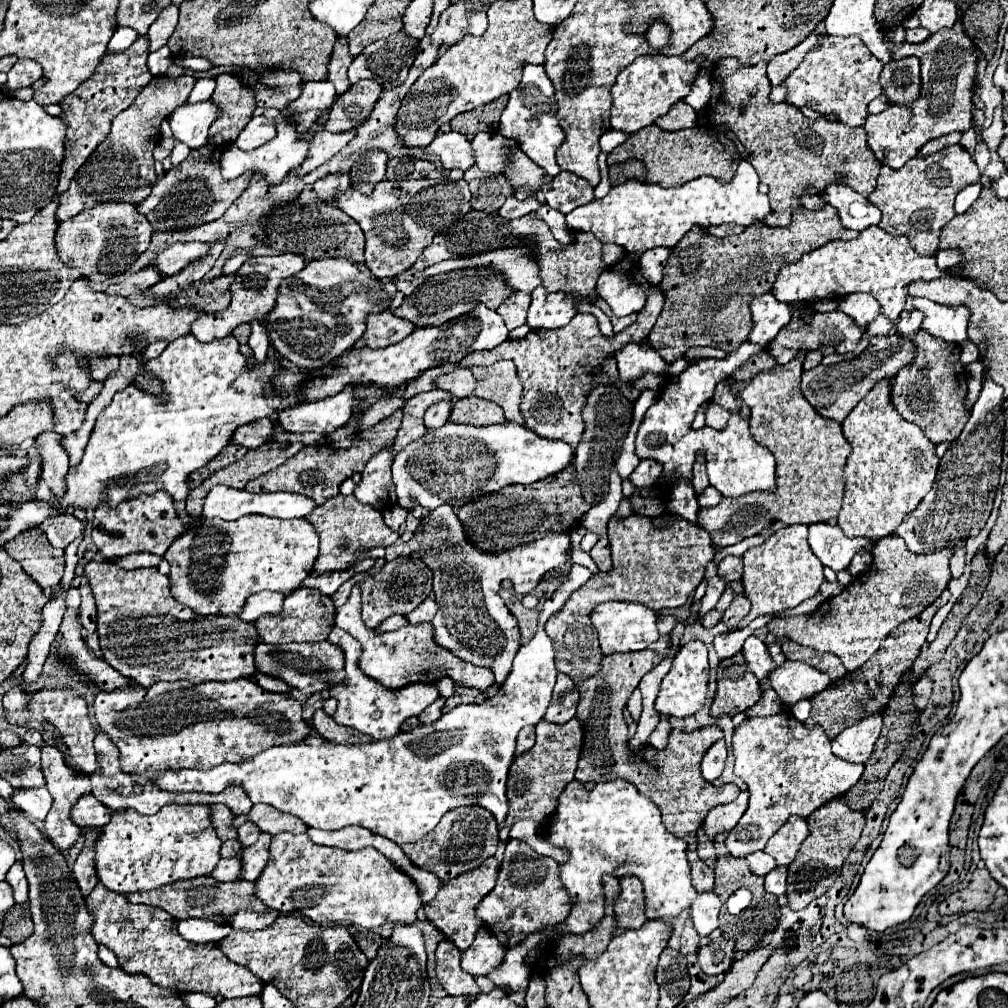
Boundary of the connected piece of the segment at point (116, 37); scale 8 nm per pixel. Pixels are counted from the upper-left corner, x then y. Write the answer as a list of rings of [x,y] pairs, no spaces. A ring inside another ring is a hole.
[[[119,27],[119,29],[113,33],[113,37],[111,37],[109,45],[107,45],[107,51],[109,51],[109,53],[121,53],[121,51],[125,51],[127,47],[131,47],[137,37],[139,37],[139,35],[137,35],[133,29],[129,29],[129,27]]]

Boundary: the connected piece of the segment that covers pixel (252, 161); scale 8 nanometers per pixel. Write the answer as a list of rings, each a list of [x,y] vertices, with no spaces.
[[[267,109],[267,111],[263,111],[263,115],[275,117],[275,121],[277,121],[277,135],[273,137],[273,141],[269,141],[269,143],[265,143],[265,145],[261,145],[261,147],[257,147],[255,151],[249,151],[249,153],[237,149],[235,145],[229,145],[223,151],[223,155],[221,155],[221,175],[223,175],[223,179],[231,181],[231,179],[237,179],[237,177],[241,177],[245,173],[253,173],[253,175],[263,175],[263,179],[269,183],[269,187],[275,187],[293,169],[297,169],[301,165],[301,161],[305,159],[305,149],[309,147],[309,137],[313,137],[317,125],[313,125],[313,129],[309,129],[309,133],[303,139],[299,139],[295,129],[293,129],[293,123],[285,121],[281,111]]]

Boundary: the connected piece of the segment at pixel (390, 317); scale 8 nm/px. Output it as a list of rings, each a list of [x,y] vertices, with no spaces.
[[[381,311],[381,313],[369,313],[367,315],[367,329],[363,333],[363,341],[369,349],[379,349],[393,345],[407,337],[415,325],[409,321],[395,317],[391,311]]]

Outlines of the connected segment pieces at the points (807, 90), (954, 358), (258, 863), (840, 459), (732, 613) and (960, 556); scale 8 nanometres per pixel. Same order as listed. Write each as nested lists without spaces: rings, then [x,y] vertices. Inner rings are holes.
[[[823,35],[821,41],[807,51],[805,59],[793,69],[785,79],[783,87],[787,89],[785,103],[801,109],[809,107],[821,115],[835,115],[837,121],[849,127],[861,127],[867,119],[867,105],[881,95],[879,73],[883,63],[869,53],[859,37],[829,37]]]
[[[919,331],[913,337],[915,359],[905,365],[893,379],[891,401],[897,413],[919,425],[923,433],[937,445],[941,441],[955,441],[955,437],[963,431],[969,413],[963,409],[963,399],[967,393],[967,377],[965,367],[959,361],[959,345],[949,345],[947,341],[935,339],[933,335]]]
[[[261,833],[257,843],[243,849],[243,871],[241,871],[241,879],[249,879],[255,881],[263,867],[267,865],[269,859],[269,845],[271,845],[271,835],[269,833]]]
[[[797,357],[797,361],[791,361],[789,365],[777,365],[773,371],[759,373],[741,391],[741,399],[751,407],[751,419],[749,419],[751,435],[755,437],[755,441],[759,445],[765,445],[777,461],[777,491],[749,493],[749,495],[743,495],[737,499],[723,497],[723,501],[719,505],[701,509],[697,523],[699,523],[699,527],[703,527],[711,533],[713,545],[717,545],[717,547],[735,545],[747,537],[753,537],[753,535],[761,533],[761,529],[765,529],[773,521],[783,523],[783,525],[791,525],[791,523],[811,525],[811,523],[819,523],[819,521],[837,517],[841,511],[841,501],[843,501],[843,475],[841,473],[843,473],[845,459],[849,455],[849,443],[843,437],[841,425],[833,419],[819,415],[801,395],[801,387],[799,387],[801,375],[803,375],[801,363],[803,363],[803,357]]]
[[[737,595],[737,597],[733,599],[733,605],[725,609],[725,615],[723,615],[723,623],[725,623],[725,627],[727,627],[729,631],[737,629],[739,621],[749,613],[749,607],[751,607],[749,601],[747,601],[743,595]]]
[[[959,549],[959,551],[953,553],[953,557],[951,557],[951,577],[953,577],[953,579],[961,577],[963,565],[965,565],[965,551]]]

